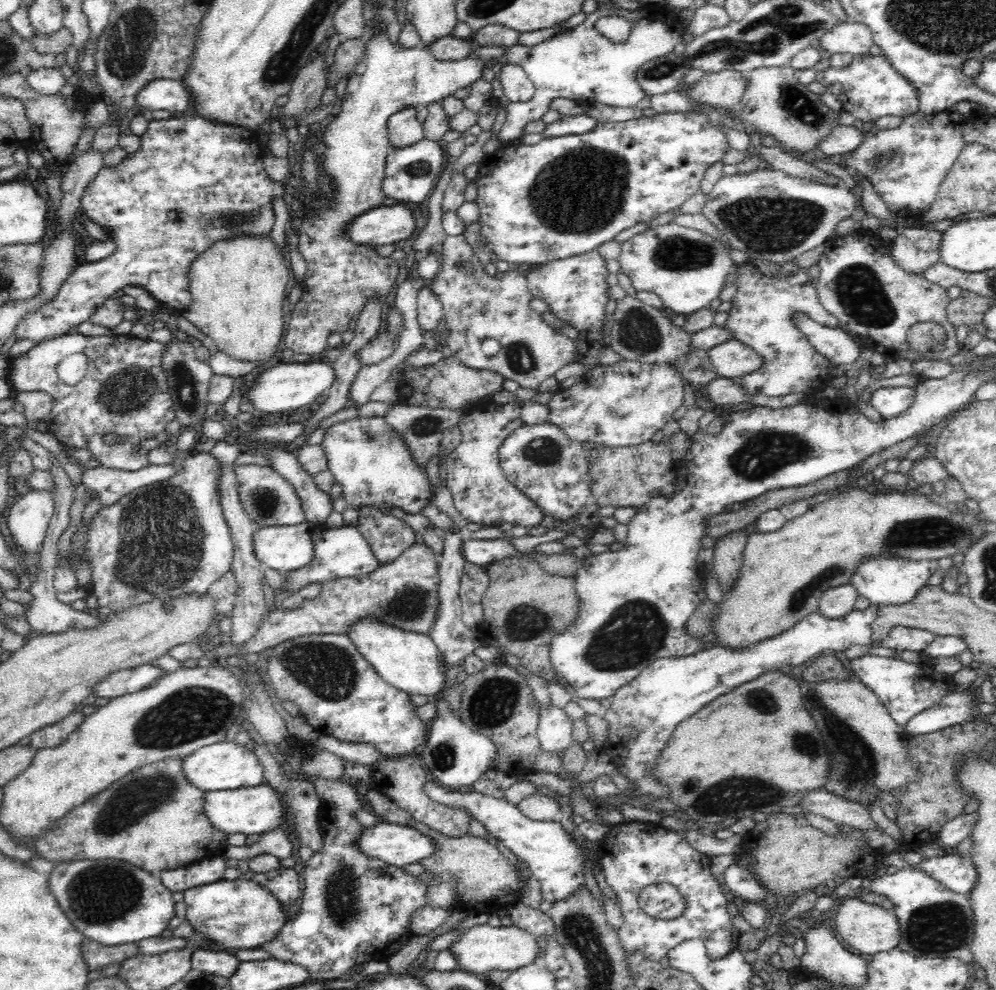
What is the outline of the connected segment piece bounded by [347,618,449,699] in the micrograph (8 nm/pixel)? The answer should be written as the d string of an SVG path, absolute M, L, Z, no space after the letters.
M364 618L354 624L347 634L362 657L370 662L378 676L393 686L395 690L408 694L424 694L430 699L440 696L446 680L445 655L438 650L433 638L428 634L418 634L394 626L379 624L371 618Z

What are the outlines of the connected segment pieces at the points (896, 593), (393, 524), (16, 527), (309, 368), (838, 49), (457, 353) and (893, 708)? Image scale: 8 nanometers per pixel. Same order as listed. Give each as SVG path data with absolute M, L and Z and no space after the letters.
M881 558L865 561L849 582L858 595L866 597L871 605L902 606L912 602L929 585L929 578L939 569L937 561L903 561L902 558Z
M362 508L358 514L357 530L368 542L381 566L391 564L419 542L412 527L402 519L374 508Z
M48 489L32 490L31 494L16 498L14 504L10 506L7 520L12 540L20 547L20 552L25 554L38 554L38 552L41 552L54 509L54 496L52 491L48 491Z
M324 358L307 361L294 359L290 364L276 364L274 368L264 370L258 376L258 380L244 392L244 396L258 412L264 412L264 414L288 412L294 408L310 406L326 388L330 388L334 381L335 370L329 360Z
M843 22L838 26L832 26L816 43L822 51L828 51L831 57L834 54L850 54L856 57L871 53L875 47L872 36L870 27L865 24Z
M447 235L443 241L442 268L434 278L428 280L427 288L430 288L430 292L438 297L445 320L448 320L444 332L448 332L447 346L451 350L452 357L468 368L497 372L504 378L517 382L520 388L530 388L530 390L538 389L546 378L550 378L566 364L574 362L575 341L559 334L557 329L554 330L552 326L544 322L541 315L530 307L533 296L529 291L526 275L518 271L518 264L507 264L504 276L498 279L484 271L484 264L478 255L472 252L464 235Z
M868 654L861 658L854 658L850 662L850 666L856 677L862 680L885 703L885 707L889 710L894 722L902 727L913 716L929 709L932 705L937 704L942 696L948 696L952 692L969 692L973 702L978 704L976 698L980 693L979 687L974 689L974 687L959 686L952 680L952 676L936 672L929 662L922 662L918 665L896 658L881 658Z

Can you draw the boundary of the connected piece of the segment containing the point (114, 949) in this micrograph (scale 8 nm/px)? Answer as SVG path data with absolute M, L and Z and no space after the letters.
M84 937L81 949L90 971L103 970L109 964L118 964L127 958L138 955L138 943L134 942L106 946Z

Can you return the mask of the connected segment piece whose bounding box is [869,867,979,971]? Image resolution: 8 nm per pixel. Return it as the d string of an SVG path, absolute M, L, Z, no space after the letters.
M913 867L901 869L895 874L880 873L872 876L871 880L870 890L882 894L892 901L892 909L897 915L898 922L900 922L901 940L897 946L900 950L919 957L956 957L969 966L970 971L979 968L979 964L975 961L971 951L971 944L975 937L975 920L968 895L946 888L928 871Z

